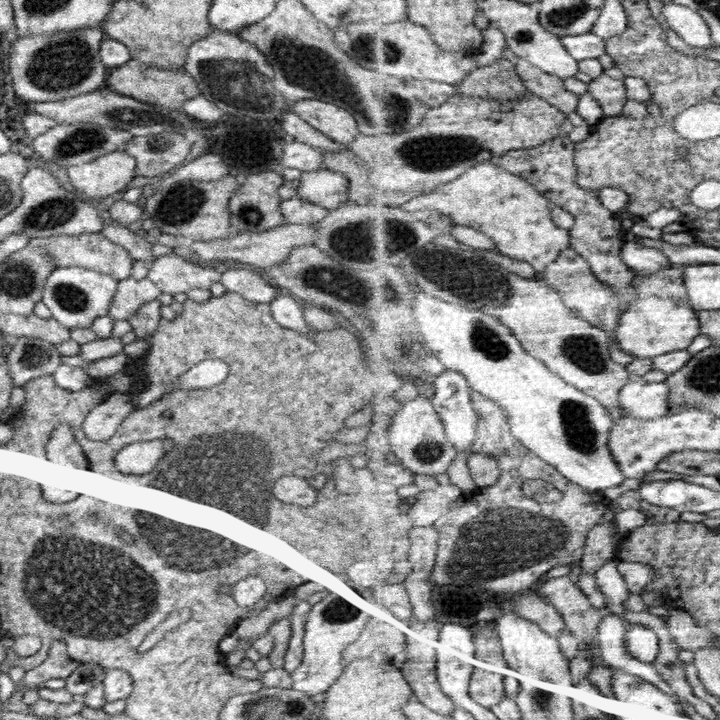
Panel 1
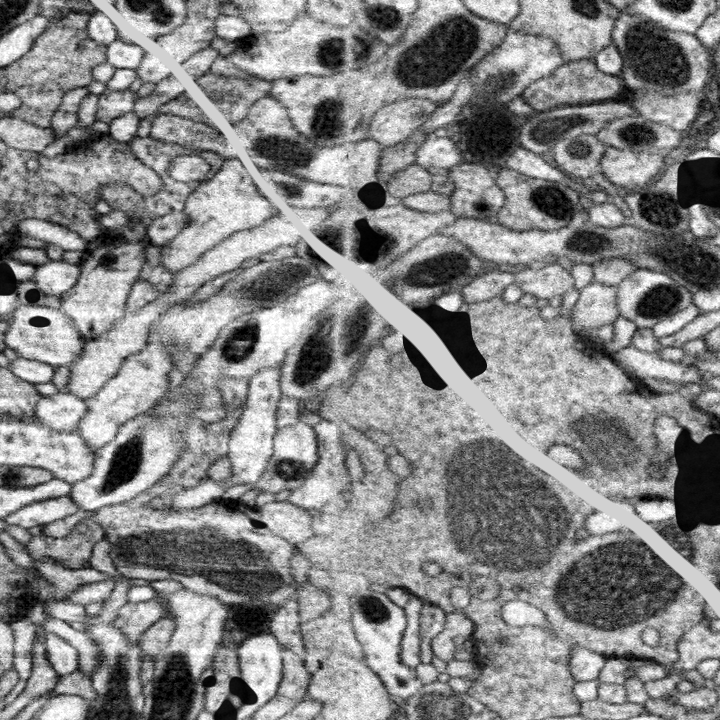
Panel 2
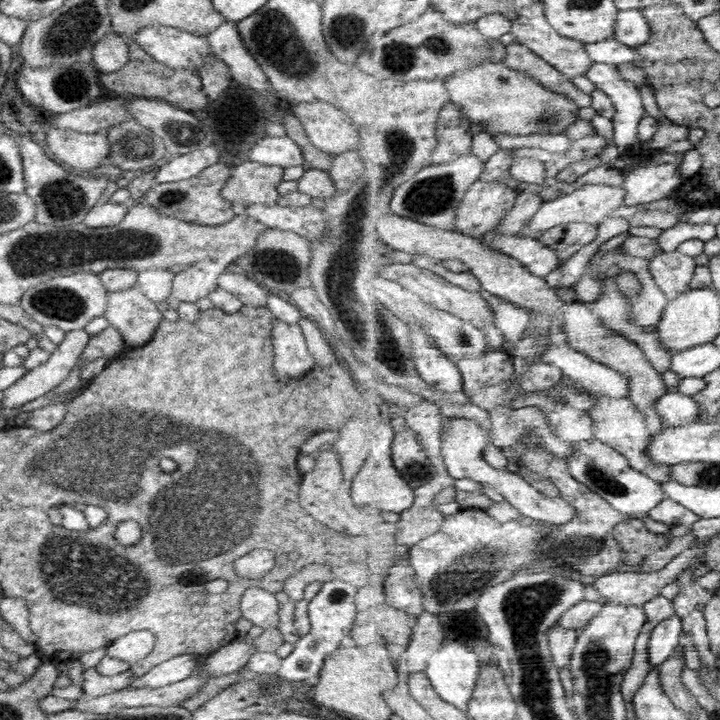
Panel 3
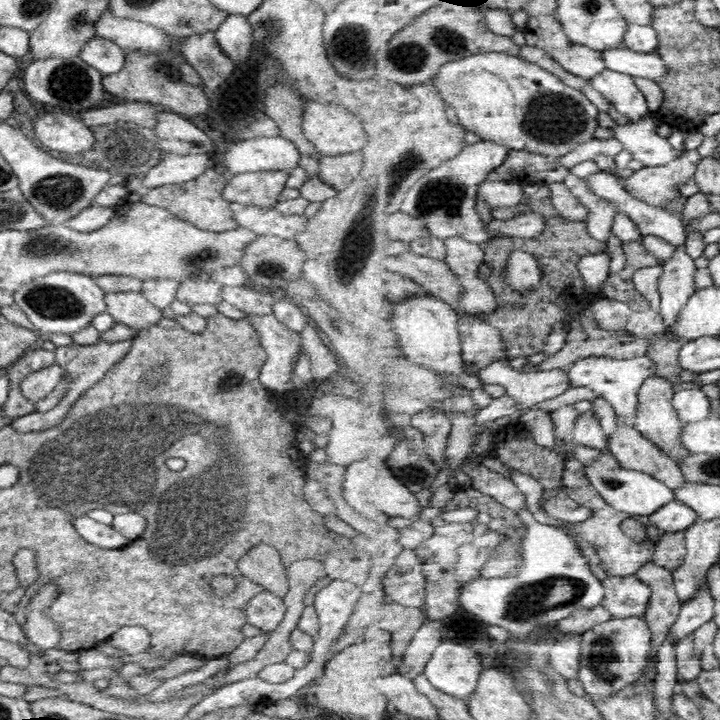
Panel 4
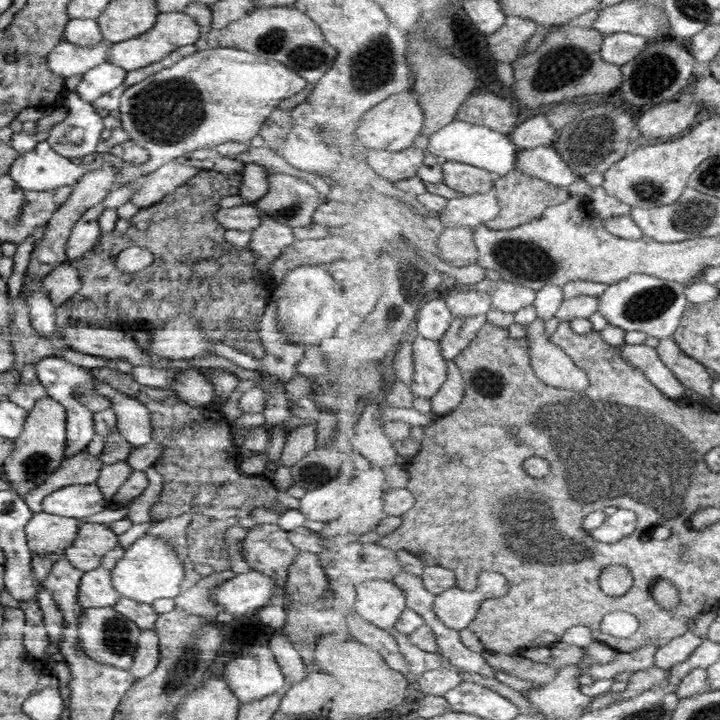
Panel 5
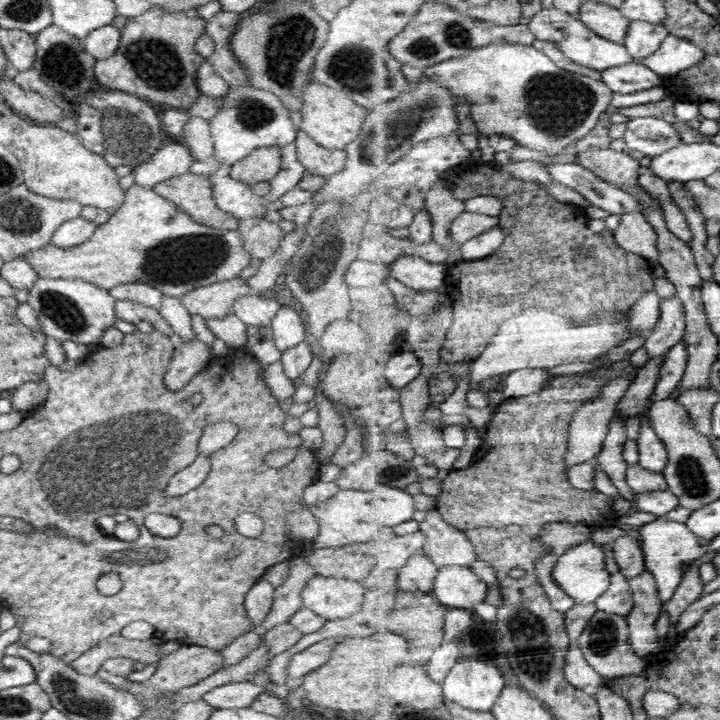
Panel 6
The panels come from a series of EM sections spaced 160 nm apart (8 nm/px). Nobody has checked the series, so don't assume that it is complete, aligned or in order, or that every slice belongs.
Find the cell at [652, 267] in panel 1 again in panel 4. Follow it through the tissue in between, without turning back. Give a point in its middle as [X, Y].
[679, 280]

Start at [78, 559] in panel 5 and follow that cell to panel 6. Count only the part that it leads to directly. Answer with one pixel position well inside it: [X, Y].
[630, 552]

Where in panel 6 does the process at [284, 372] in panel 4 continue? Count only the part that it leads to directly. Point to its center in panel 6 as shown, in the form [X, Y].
[261, 345]

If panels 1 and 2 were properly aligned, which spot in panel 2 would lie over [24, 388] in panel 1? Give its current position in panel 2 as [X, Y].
[703, 393]

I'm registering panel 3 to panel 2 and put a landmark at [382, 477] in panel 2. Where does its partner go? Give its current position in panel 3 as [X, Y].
[328, 475]

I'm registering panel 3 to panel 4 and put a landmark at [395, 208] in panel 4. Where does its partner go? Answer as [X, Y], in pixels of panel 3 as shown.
[386, 212]

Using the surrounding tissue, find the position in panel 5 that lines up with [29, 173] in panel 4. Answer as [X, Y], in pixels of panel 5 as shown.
[678, 176]

